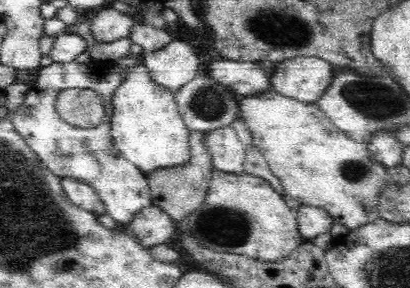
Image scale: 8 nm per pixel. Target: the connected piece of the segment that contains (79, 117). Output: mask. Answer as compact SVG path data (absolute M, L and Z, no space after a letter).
M65 89L56 95L56 110L63 121L75 127L97 127L105 119L105 103L91 89Z

